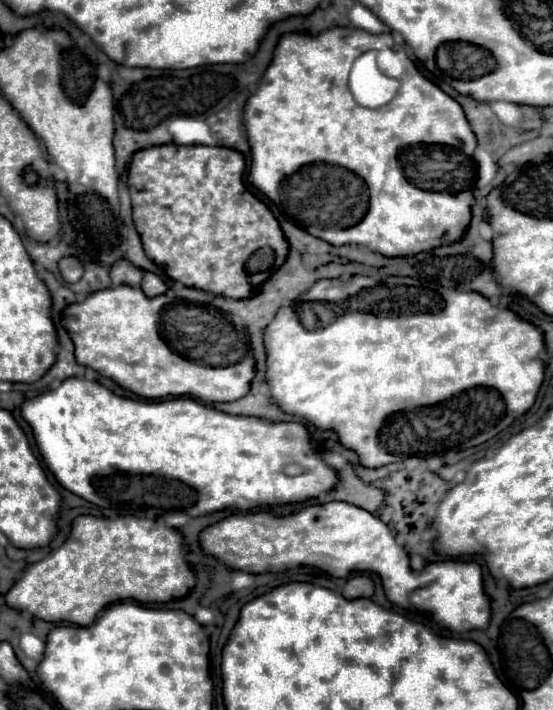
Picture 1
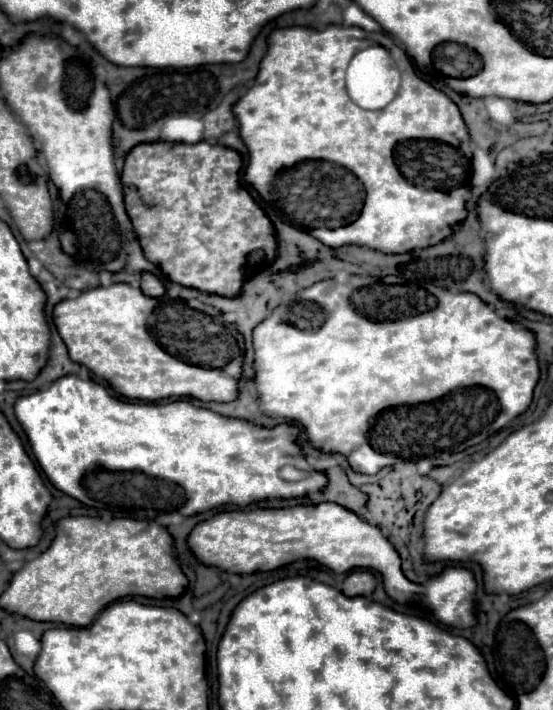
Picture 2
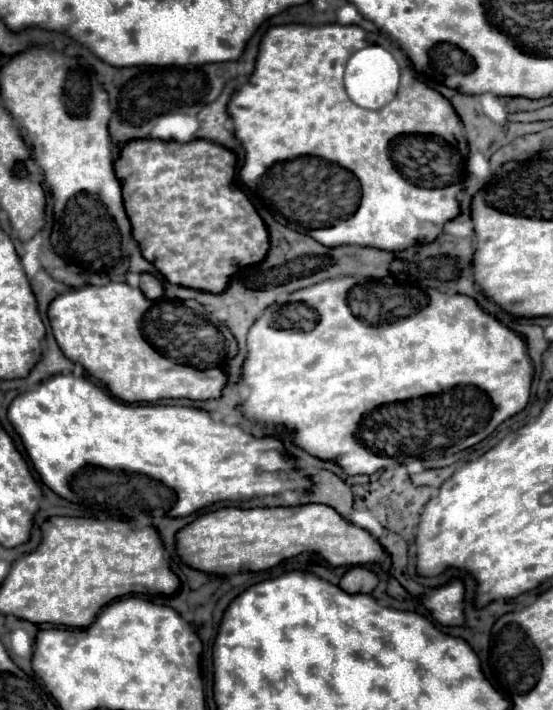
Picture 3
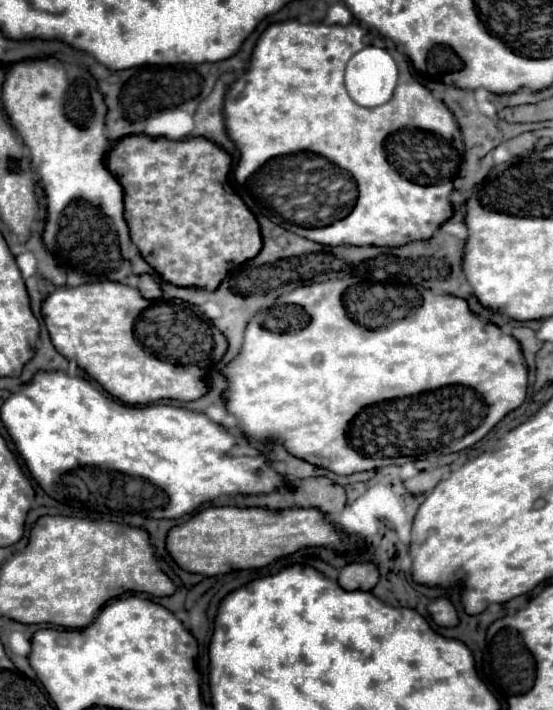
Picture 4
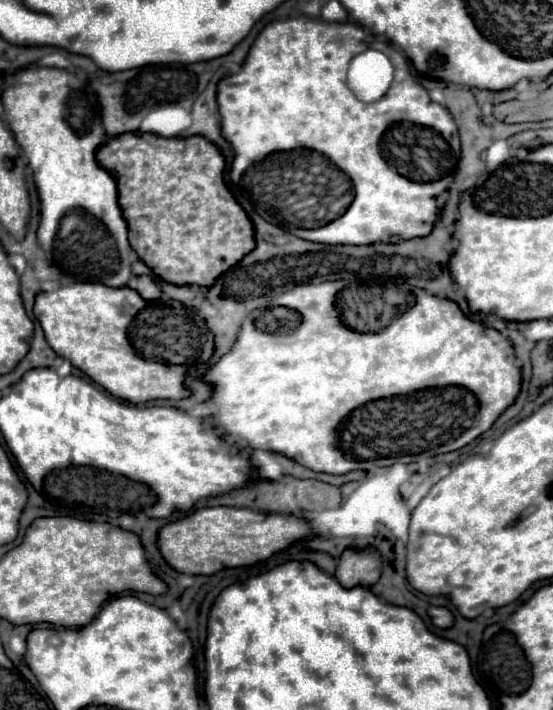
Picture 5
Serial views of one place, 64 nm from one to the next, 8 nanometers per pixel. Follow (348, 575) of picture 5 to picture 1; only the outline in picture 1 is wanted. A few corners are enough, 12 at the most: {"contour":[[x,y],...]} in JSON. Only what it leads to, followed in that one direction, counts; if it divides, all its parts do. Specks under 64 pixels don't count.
{"contour":[[366,574],[348,578],[344,598],[370,598],[374,582]]}

